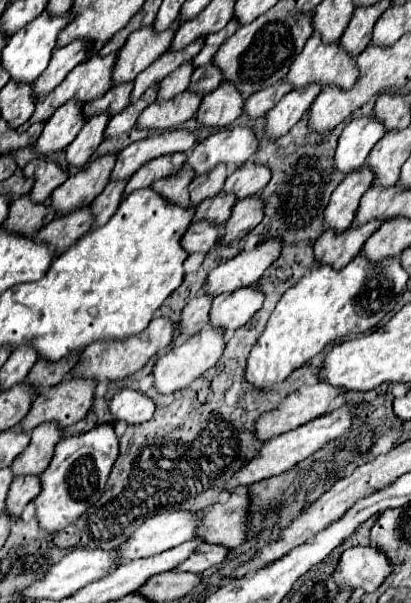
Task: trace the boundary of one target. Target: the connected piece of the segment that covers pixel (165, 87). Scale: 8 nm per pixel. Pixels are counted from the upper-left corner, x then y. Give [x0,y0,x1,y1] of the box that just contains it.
[157,62,195,100]

